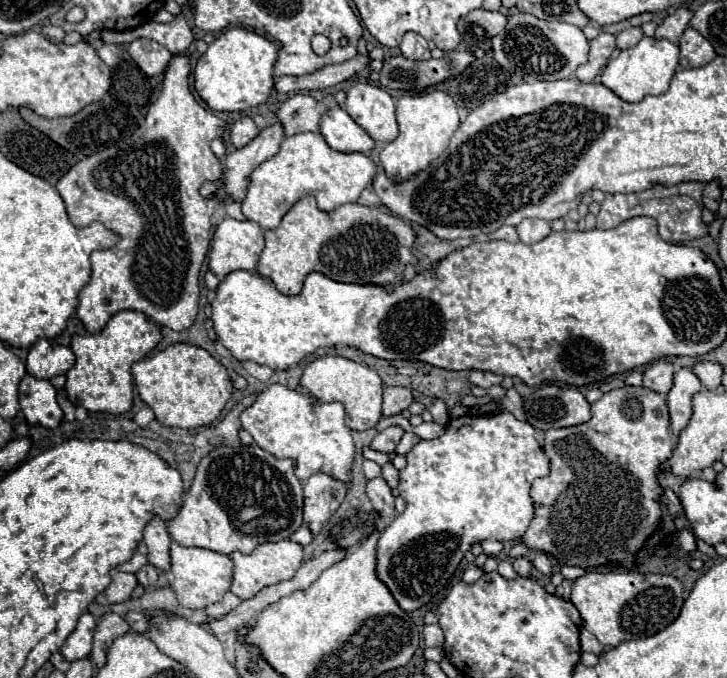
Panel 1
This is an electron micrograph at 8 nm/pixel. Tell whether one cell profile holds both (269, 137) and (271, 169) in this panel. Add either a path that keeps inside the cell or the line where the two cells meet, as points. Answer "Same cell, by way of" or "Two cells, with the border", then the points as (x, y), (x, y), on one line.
Two cells, with the border (241, 203), (246, 195), (246, 188), (248, 187), (252, 170), (255, 170), (262, 162), (275, 156), (280, 151), (281, 143), (285, 137)

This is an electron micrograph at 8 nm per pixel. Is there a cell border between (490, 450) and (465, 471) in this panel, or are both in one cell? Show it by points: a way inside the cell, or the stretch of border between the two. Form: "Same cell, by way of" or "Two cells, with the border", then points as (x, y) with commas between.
Same cell, by way of (463, 462)

